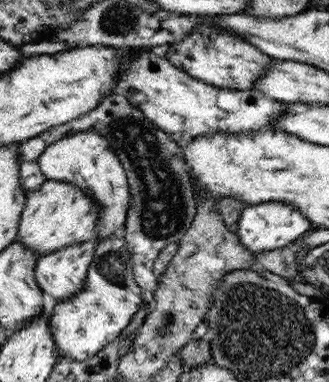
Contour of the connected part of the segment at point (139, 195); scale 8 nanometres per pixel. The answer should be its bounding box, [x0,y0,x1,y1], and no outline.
[21,93,195,306]

